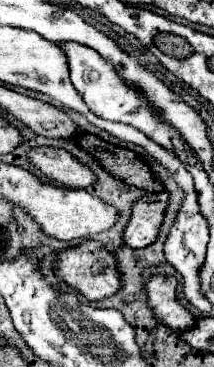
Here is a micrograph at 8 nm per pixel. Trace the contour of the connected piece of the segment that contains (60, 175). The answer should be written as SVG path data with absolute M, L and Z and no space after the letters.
M37 146L27 150L27 160L47 178L53 178L67 188L87 188L95 182L95 176L89 168L79 164L69 152L53 146Z

